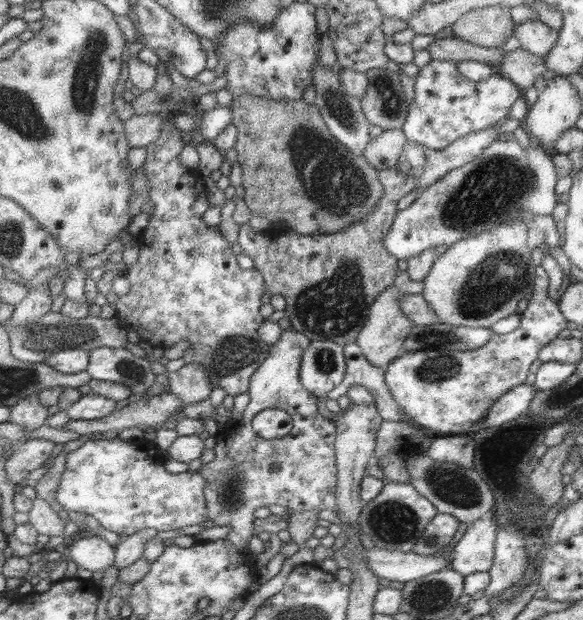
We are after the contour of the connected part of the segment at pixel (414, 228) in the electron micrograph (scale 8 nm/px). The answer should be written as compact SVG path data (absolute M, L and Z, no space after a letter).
M498 138L484 148L474 160L454 168L434 184L430 184L428 188L421 190L418 198L408 208L398 210L388 234L384 236L384 249L397 259L408 259L429 248L450 247L464 240L466 236L476 236L480 232L496 228L497 224L523 222L521 214L551 215L558 203L554 190L557 179L556 169L552 163L552 153L544 150L533 140L529 143L529 147L524 149L516 141Z

